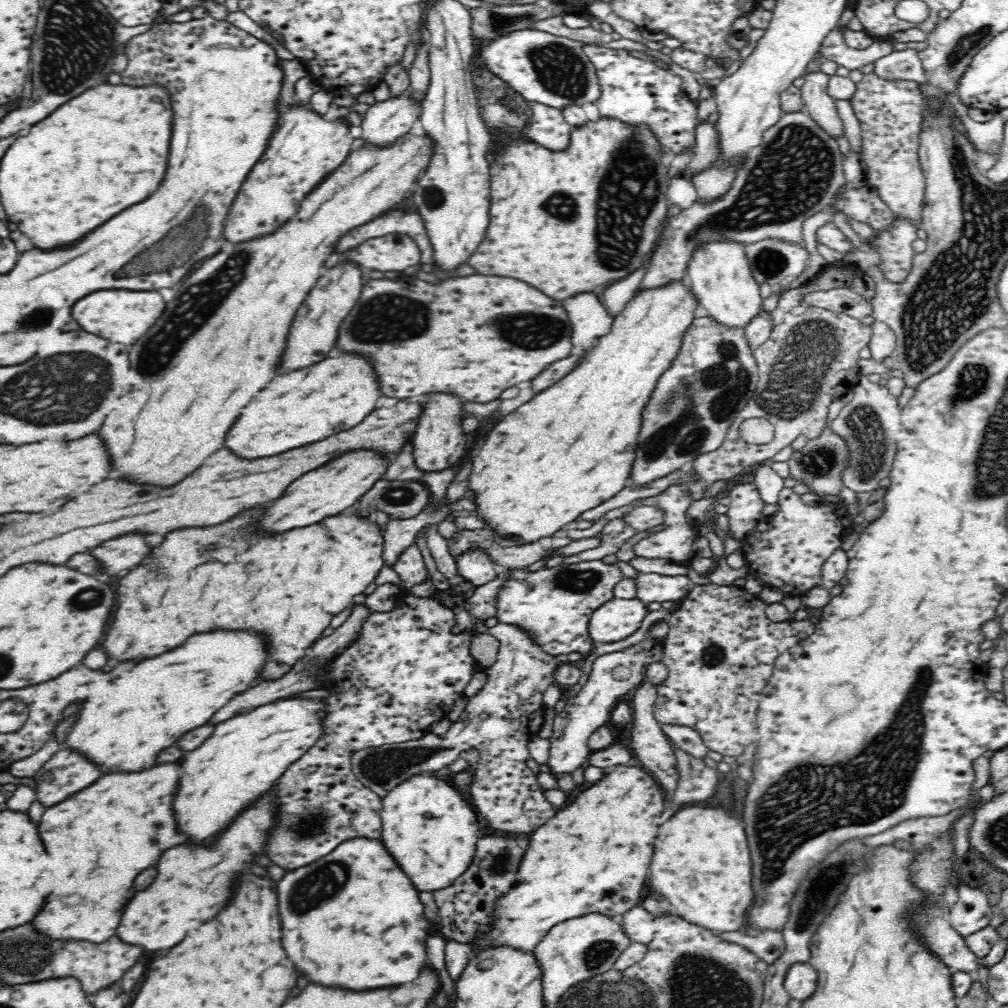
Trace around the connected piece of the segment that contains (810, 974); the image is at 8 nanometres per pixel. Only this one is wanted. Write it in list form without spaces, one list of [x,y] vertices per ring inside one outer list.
[[[798,961],[788,967],[783,983],[790,998],[803,1001],[816,990],[817,980],[817,971],[809,961]]]

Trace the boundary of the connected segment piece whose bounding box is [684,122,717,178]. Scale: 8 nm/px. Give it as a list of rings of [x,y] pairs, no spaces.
[[[704,122],[698,125],[695,130],[695,157],[684,170],[684,175],[690,177],[698,171],[705,169],[716,157],[717,148],[715,148],[715,140],[717,134],[714,125],[708,125]]]

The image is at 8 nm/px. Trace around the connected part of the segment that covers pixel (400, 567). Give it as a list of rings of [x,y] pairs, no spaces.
[[[416,544],[399,552],[393,564],[394,570],[402,577],[400,589],[410,589],[413,584],[422,582],[428,573],[422,552]]]

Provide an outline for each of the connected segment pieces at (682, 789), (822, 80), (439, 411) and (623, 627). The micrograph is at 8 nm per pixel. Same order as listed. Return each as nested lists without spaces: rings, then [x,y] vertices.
[[[672,742],[676,759],[678,759],[678,790],[674,794],[676,802],[696,802],[696,800],[706,800],[714,794],[714,786],[718,784],[718,772],[716,769],[708,767],[700,758],[690,755],[688,751],[678,747]]]
[[[820,71],[816,74],[806,74],[804,77],[806,77],[806,82],[800,89],[806,114],[834,140],[844,138],[844,123],[838,115],[834,98],[828,95],[830,75]]]
[[[448,392],[426,394],[422,402],[422,416],[418,417],[417,427],[414,430],[413,446],[416,465],[422,470],[452,468],[462,458],[468,444],[467,433],[462,427],[464,414],[466,414],[464,408],[466,408],[466,402],[454,394],[448,394]]]
[[[614,598],[597,608],[589,618],[589,635],[596,644],[618,642],[634,634],[648,613],[646,604],[638,600]]]

